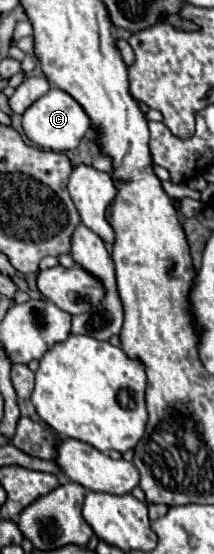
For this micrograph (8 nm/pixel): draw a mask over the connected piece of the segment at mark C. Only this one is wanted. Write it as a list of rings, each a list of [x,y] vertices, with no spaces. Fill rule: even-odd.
[[[50,88],[22,114],[22,128],[28,140],[32,140],[36,146],[54,152],[66,152],[74,150],[78,142],[86,136],[86,132],[90,130],[90,118],[70,94],[62,92],[60,88]]]

